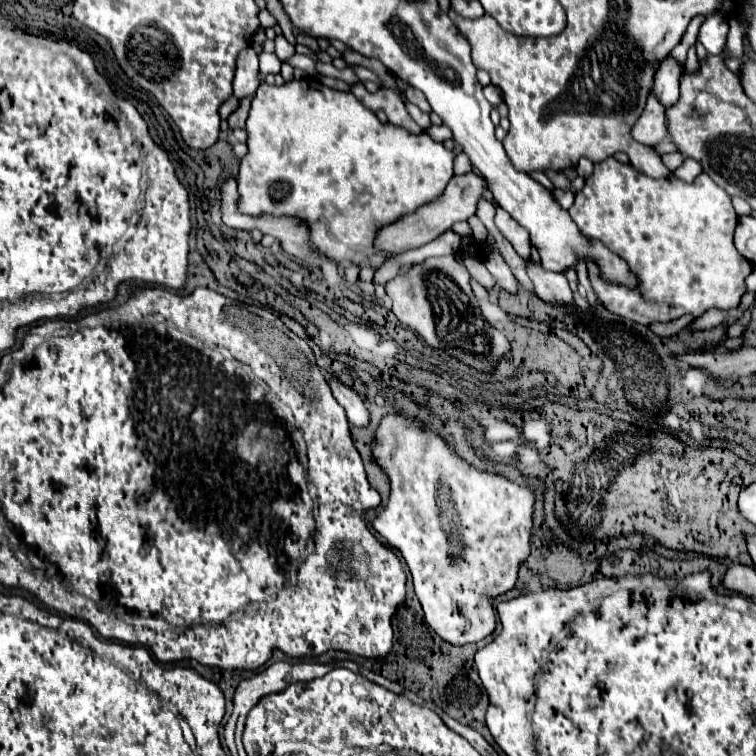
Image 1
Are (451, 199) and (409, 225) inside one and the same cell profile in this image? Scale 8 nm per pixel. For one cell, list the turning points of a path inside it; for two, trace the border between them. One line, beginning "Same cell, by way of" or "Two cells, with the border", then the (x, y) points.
Same cell, by way of (429, 214)

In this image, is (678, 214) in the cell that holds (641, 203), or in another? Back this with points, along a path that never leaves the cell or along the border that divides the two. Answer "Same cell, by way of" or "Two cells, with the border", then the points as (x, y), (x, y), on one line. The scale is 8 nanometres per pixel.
Same cell, by way of (643, 222)

